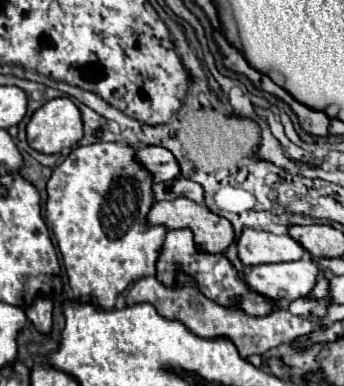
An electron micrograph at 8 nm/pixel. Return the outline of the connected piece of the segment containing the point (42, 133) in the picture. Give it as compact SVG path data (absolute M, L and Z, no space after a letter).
M57 97L37 109L27 125L27 141L33 149L53 155L71 149L83 137L81 111L69 97Z

